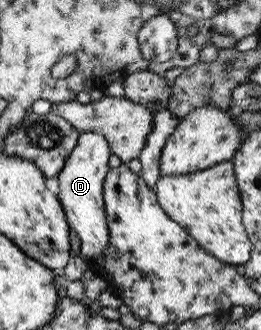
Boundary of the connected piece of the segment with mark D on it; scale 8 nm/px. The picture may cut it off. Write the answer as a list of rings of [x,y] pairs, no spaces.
[[[82,134],[78,137],[76,147],[66,159],[62,171],[58,173],[60,193],[57,199],[64,208],[69,226],[81,239],[80,259],[82,262],[100,263],[104,259],[104,251],[110,245],[110,230],[106,222],[104,210],[103,185],[106,174],[110,170],[108,157],[111,149],[106,137],[99,134]]]

